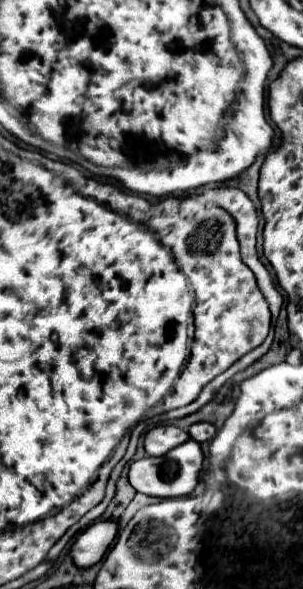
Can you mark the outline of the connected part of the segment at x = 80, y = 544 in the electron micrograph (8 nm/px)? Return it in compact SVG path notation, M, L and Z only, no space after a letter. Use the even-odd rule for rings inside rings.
M98 522L86 528L70 548L70 556L78 568L90 568L102 560L118 530L118 522Z

